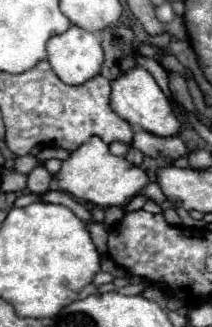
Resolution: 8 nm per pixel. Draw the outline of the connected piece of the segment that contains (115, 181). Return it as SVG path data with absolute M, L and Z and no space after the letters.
M98 136L90 138L76 152L72 152L72 156L66 162L62 162L56 180L60 184L60 190L72 194L78 202L86 202L102 208L122 206L128 198L136 196L150 182L148 174L140 166L134 166L126 158L110 154L108 144L102 142Z

